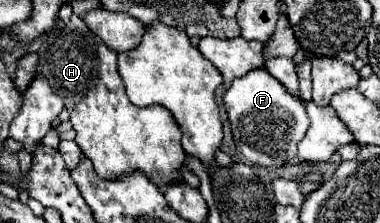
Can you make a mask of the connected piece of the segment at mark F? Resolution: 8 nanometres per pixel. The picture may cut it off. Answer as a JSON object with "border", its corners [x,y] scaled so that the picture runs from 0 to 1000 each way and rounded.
{"border":[[[668,309],[647,345],[621,354],[589,426],[589,480],[611,561],[616,641],[658,731],[726,758],[779,704],[784,641],[800,623],[816,552],[805,480],[700,309]]]}

